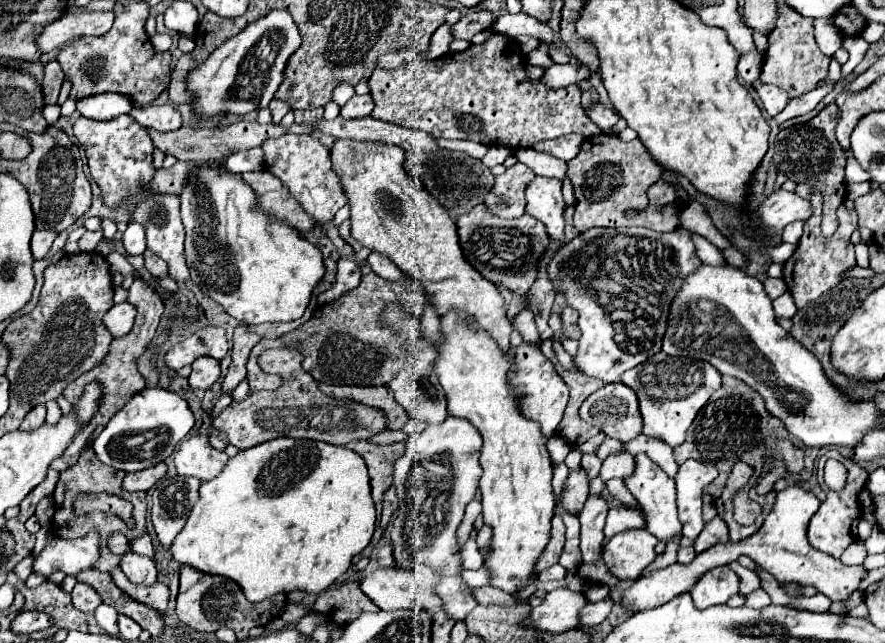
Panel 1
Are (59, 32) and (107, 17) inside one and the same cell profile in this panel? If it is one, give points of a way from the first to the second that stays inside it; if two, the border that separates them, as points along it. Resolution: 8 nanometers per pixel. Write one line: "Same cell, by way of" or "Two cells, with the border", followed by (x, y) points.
Same cell, by way of (82, 19)

